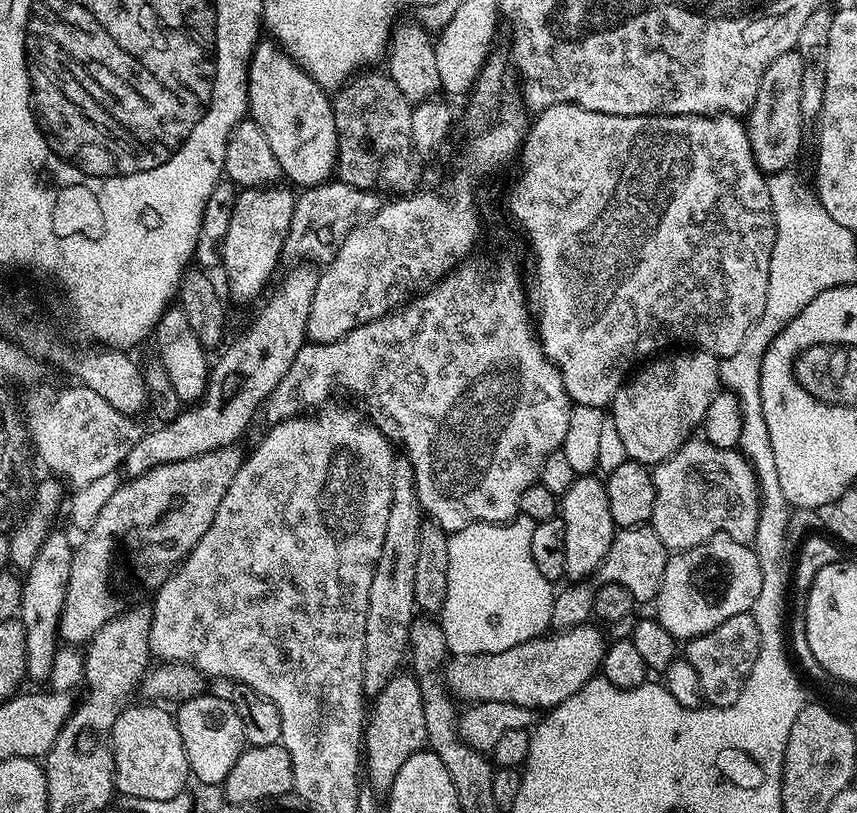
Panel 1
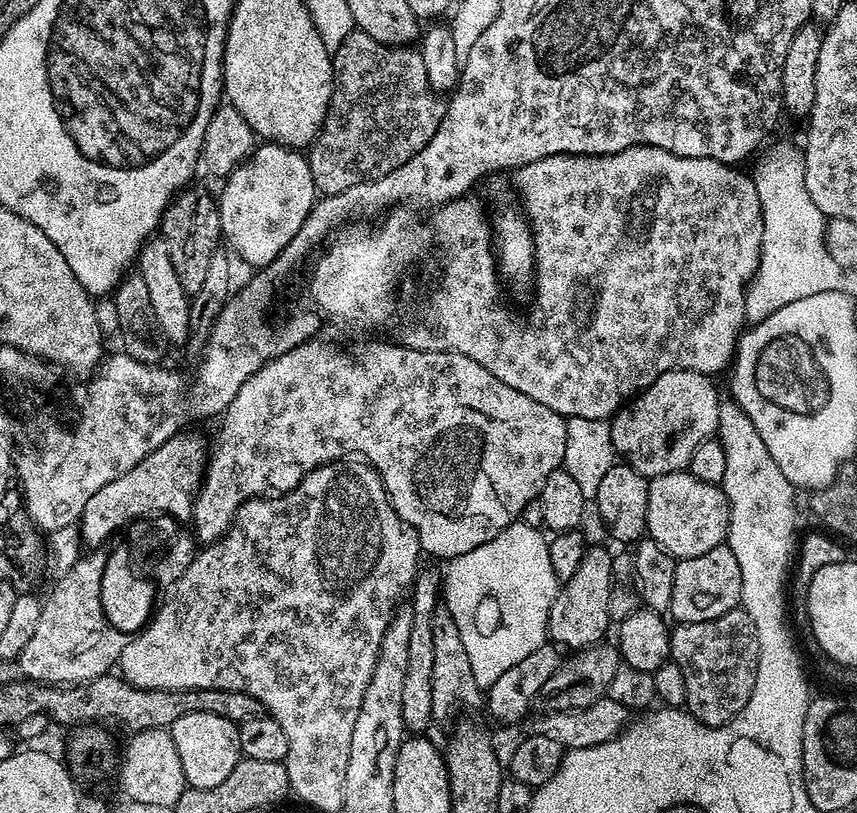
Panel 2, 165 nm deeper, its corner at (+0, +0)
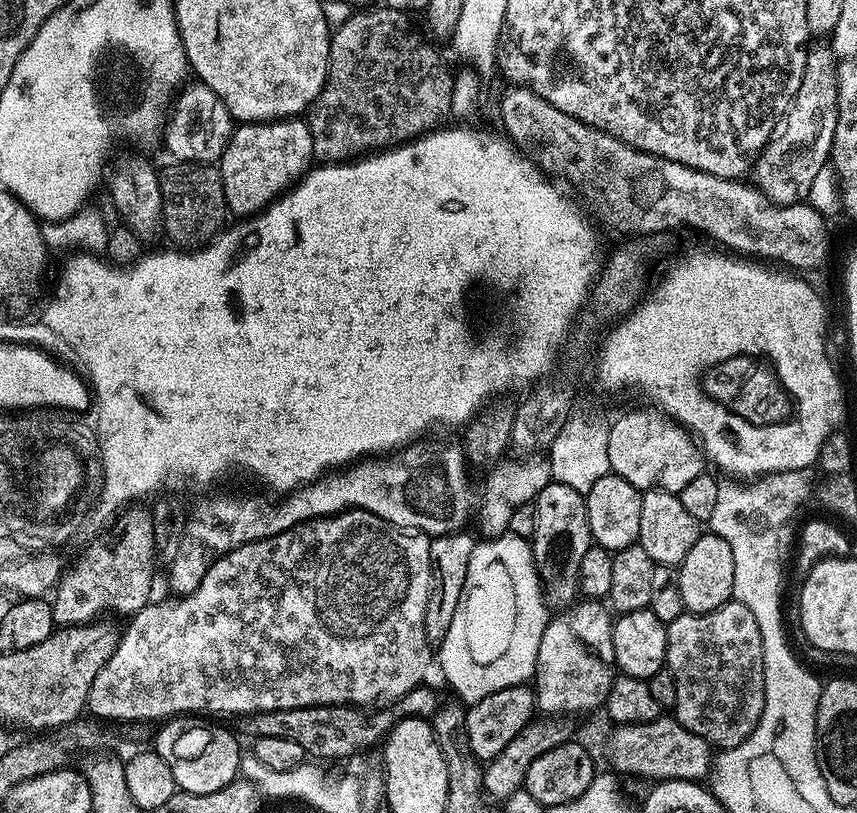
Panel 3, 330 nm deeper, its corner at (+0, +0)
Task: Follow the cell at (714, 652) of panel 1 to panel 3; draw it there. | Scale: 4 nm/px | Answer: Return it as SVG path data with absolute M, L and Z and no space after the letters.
M733 598L727 600L722 606L718 606L718 610L710 610L709 612L689 612L686 610L681 616L674 618L666 627L668 629L666 668L667 671L671 672L676 683L674 719L682 726L686 726L686 730L698 734L698 738L702 738L713 749L723 750L738 746L752 733L754 726L760 721L760 715L764 709L764 647L762 646L762 630L758 630L758 622L754 619L750 606L746 606Z

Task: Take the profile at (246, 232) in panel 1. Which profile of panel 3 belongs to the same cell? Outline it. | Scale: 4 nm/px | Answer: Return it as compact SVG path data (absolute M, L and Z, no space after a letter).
M303 119L241 123L218 161L227 211L236 218L255 217L293 187L309 171L313 160L310 130Z

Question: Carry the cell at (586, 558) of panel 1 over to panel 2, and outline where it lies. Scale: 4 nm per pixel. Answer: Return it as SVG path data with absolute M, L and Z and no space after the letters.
M589 547L588 553L582 558L582 566L578 566L574 578L563 581L562 587L557 591L554 602L550 606L548 615L548 635L551 643L561 649L579 650L590 648L593 644L601 643L608 632L608 624L613 623L610 614L610 586L612 585L612 558L613 553L604 548Z

